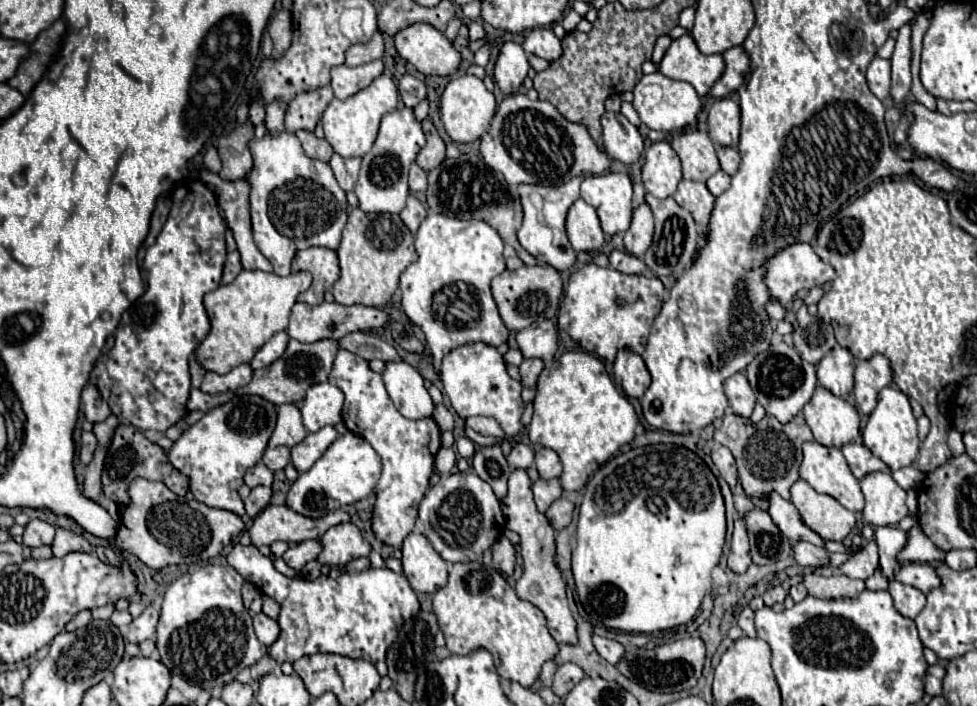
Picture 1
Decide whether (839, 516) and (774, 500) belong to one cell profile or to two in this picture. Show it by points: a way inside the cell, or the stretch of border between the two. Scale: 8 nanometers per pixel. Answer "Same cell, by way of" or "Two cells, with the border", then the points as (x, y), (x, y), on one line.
Two cells, with the border (791, 501), (796, 510), (801, 514), (806, 526), (809, 526), (825, 540)

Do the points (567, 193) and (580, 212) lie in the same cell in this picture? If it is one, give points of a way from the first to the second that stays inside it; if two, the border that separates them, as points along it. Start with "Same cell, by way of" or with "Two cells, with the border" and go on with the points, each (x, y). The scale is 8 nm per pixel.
Two cells, with the border (577, 253), (568, 240), (565, 221), (568, 210), (581, 197)

